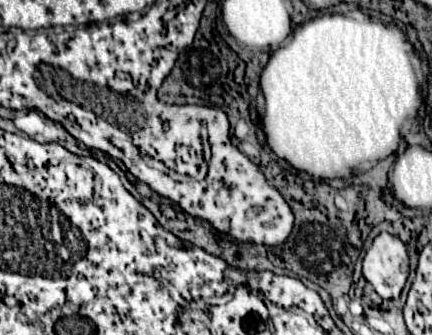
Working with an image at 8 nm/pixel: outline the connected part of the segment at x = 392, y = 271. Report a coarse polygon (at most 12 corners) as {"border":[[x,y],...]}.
{"border":[[378,234],[362,274],[386,300],[400,298],[408,272],[402,240]]}

